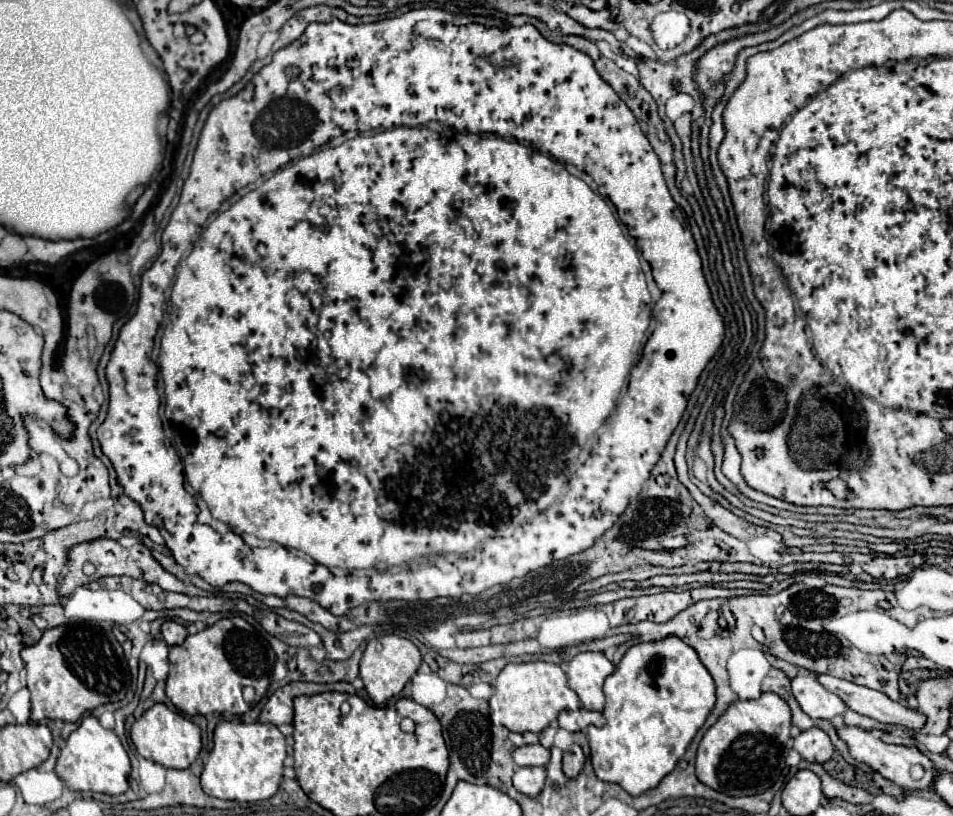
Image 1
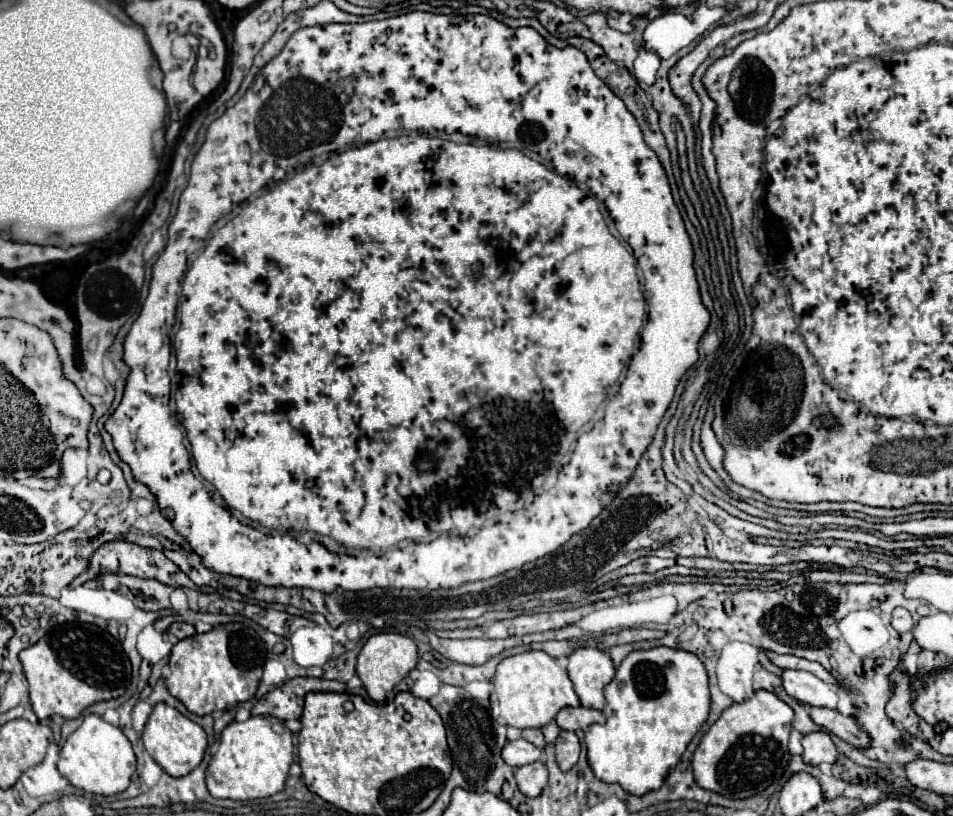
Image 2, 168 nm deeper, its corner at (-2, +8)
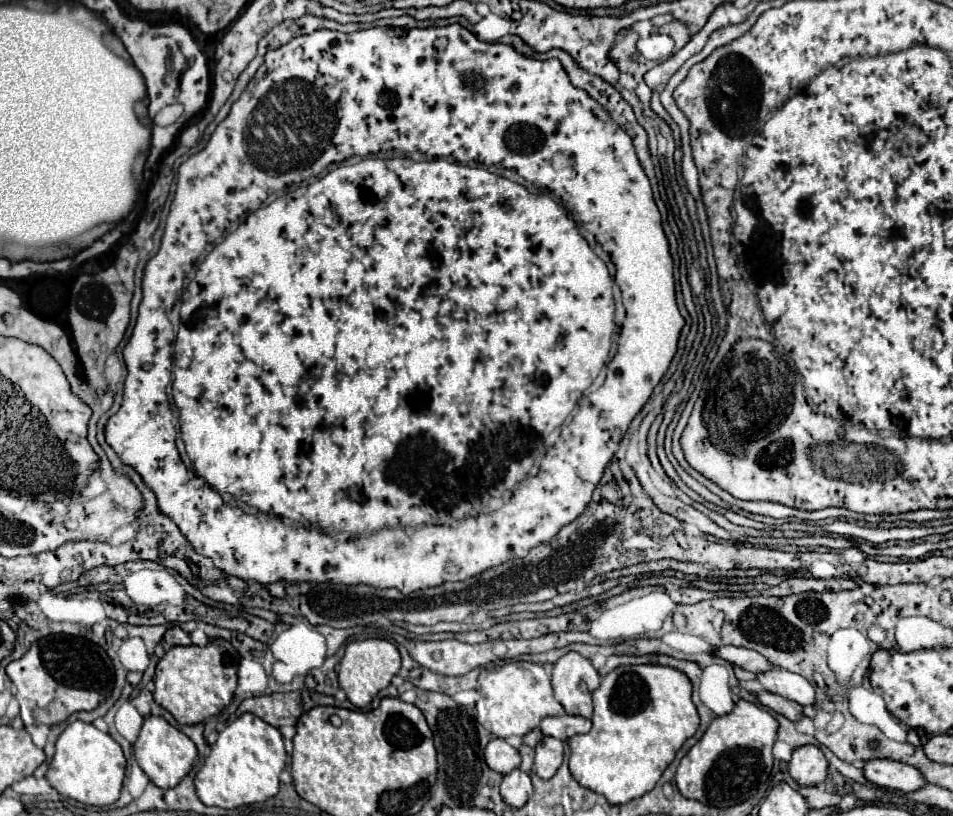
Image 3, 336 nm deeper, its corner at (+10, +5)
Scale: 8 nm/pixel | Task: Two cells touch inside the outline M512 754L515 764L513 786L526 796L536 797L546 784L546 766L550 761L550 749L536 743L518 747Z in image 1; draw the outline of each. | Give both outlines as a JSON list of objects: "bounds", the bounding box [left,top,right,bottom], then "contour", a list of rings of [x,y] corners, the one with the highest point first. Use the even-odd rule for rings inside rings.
[{"bounds":[512,743,550,768],"contour":[[[541,743],[523,745],[513,750],[512,754],[515,767],[541,766],[546,768],[550,761],[550,749],[546,749]]]},{"bounds":[512,766,546,797],"contour":[[[541,766],[515,767],[512,783],[522,794],[536,797],[546,784],[546,768]]]}]

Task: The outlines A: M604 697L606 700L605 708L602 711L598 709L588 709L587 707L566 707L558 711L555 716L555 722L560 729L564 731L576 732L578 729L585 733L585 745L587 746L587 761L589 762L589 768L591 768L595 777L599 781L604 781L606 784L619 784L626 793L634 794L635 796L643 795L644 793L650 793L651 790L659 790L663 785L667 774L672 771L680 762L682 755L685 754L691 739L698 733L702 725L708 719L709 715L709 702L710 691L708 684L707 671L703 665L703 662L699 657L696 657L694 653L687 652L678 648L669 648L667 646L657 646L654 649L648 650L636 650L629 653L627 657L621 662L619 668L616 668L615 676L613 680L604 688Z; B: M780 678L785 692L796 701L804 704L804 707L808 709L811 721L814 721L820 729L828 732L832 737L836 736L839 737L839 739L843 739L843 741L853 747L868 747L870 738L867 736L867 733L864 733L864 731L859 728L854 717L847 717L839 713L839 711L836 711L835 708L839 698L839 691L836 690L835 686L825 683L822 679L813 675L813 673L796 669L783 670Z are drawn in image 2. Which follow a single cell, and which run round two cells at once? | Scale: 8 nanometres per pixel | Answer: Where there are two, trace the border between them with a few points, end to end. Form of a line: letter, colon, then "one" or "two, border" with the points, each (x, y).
A: two, border (602, 711), (605, 720), (602, 723), (593, 723), (584, 732)
B: two, border (804, 704), (819, 706), (834, 709)

